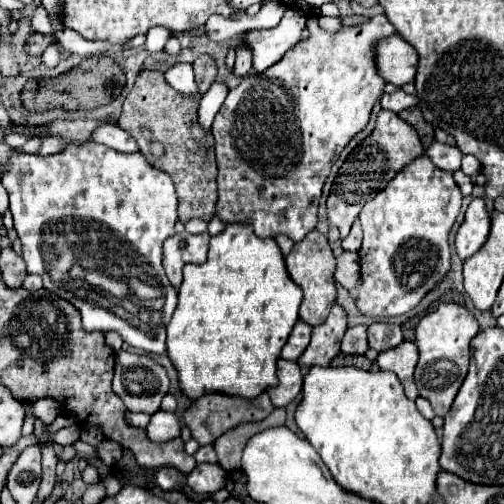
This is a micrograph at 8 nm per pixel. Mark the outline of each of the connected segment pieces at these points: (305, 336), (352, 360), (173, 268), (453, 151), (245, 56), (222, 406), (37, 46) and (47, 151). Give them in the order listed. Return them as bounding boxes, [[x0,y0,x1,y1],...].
[[282,321,312,361],[330,353,372,371],[164,231,210,289],[424,141,462,171],[234,49,252,77],[184,393,274,445],[26,33,58,57],[36,137,65,155]]

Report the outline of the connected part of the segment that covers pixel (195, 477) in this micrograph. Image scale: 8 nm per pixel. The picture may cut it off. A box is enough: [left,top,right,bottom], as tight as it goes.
[188,463,226,495]

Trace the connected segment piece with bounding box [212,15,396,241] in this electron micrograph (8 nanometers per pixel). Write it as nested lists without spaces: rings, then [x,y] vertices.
[[[374,15],[368,23],[356,25],[356,27],[344,27],[338,33],[328,33],[324,29],[318,27],[316,19],[308,19],[306,29],[310,31],[308,39],[302,39],[298,45],[294,45],[294,49],[290,49],[290,53],[286,53],[286,57],[282,57],[282,61],[278,61],[276,65],[272,65],[270,69],[266,69],[264,73],[254,73],[244,77],[244,81],[232,89],[222,105],[222,109],[218,111],[214,125],[212,125],[212,135],[216,141],[216,161],[218,161],[218,203],[216,203],[216,215],[226,223],[244,223],[254,227],[254,233],[258,237],[276,237],[276,235],[288,235],[292,241],[302,241],[302,237],[306,237],[310,231],[316,229],[318,225],[318,205],[320,205],[320,197],[322,197],[322,187],[330,175],[330,167],[332,163],[340,157],[342,149],[352,141],[352,137],[356,137],[370,119],[372,107],[374,103],[382,97],[382,89],[384,89],[384,79],[378,75],[376,65],[374,65],[374,43],[378,39],[390,37],[394,35],[394,27],[392,23],[386,19],[386,15]]]

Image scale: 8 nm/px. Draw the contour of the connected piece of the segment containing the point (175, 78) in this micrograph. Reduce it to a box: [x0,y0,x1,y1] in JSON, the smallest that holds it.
[166,63,198,97]

